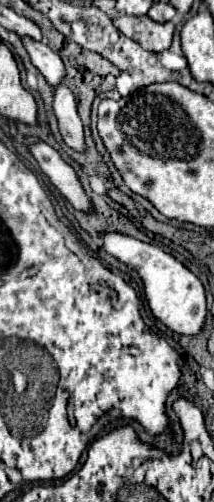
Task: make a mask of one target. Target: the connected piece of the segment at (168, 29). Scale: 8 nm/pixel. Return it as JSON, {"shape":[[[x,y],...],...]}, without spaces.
{"shape":[[[118,17],[112,19],[114,27],[118,27],[120,33],[124,33],[128,39],[136,41],[142,49],[152,51],[152,53],[162,53],[172,45],[172,35],[174,35],[174,23],[154,23],[150,17]]]}

